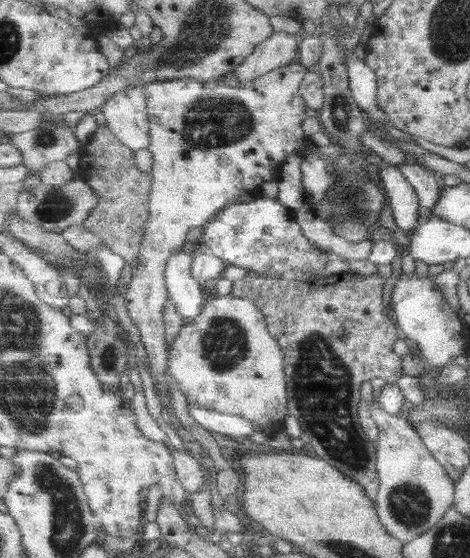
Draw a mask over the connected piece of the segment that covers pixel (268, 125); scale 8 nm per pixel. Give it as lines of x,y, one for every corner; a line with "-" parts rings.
292,63
283,68
269,72
253,82
240,84
238,88
225,86
221,81
197,81
193,79
177,79
165,82
153,82
144,87
145,100
148,104
150,120
151,145
149,152
153,156
153,186
150,192
150,217
144,232
140,252
140,264
131,267
132,279
125,292
126,308
130,318
138,327
140,338
144,343
148,366
152,376
160,383
160,397
169,405
168,411
173,415
180,427
175,431
182,439
184,451
193,455
205,469
203,446
186,429
186,426
175,416
172,408
172,392
169,390
166,372
170,367
168,357
168,336
164,321
164,306
169,301
166,280
168,258
177,254
187,242
187,234
191,228
204,228
221,211
231,205
233,200
243,194
259,188
265,182
277,181
280,168
290,155
299,155
310,150
310,138
303,130
307,116
308,104
301,96
300,87
309,68
300,63

